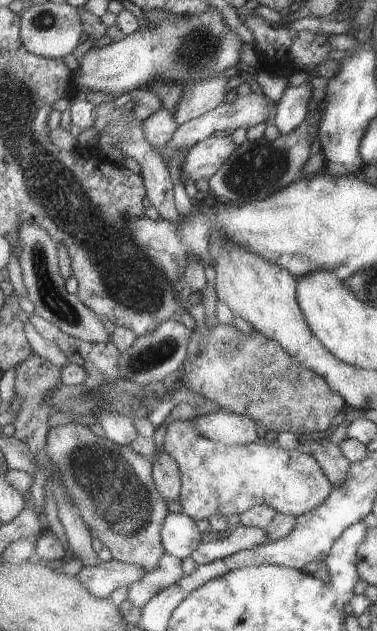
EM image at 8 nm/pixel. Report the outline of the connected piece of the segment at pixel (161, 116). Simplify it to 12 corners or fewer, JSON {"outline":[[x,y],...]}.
{"outline":[[159,108],[144,122],[147,139],[157,148],[174,140],[175,112]]}

